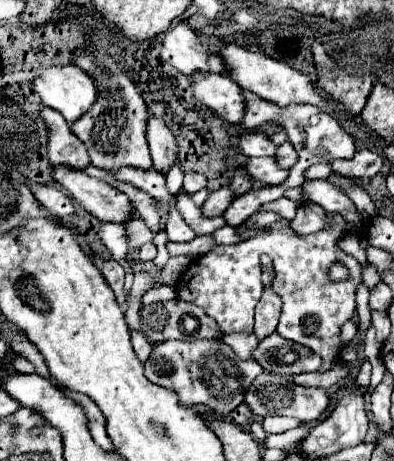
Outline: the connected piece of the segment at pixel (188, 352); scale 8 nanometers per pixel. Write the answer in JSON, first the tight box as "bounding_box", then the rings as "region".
{"bounding_box":[144,340,264,416],"region":[[[190,340],[190,342],[162,342],[158,344],[144,364],[146,378],[158,386],[170,388],[178,394],[182,406],[206,404],[214,412],[228,416],[238,404],[252,380],[264,372],[256,360],[240,360],[230,346],[216,340]]]}

